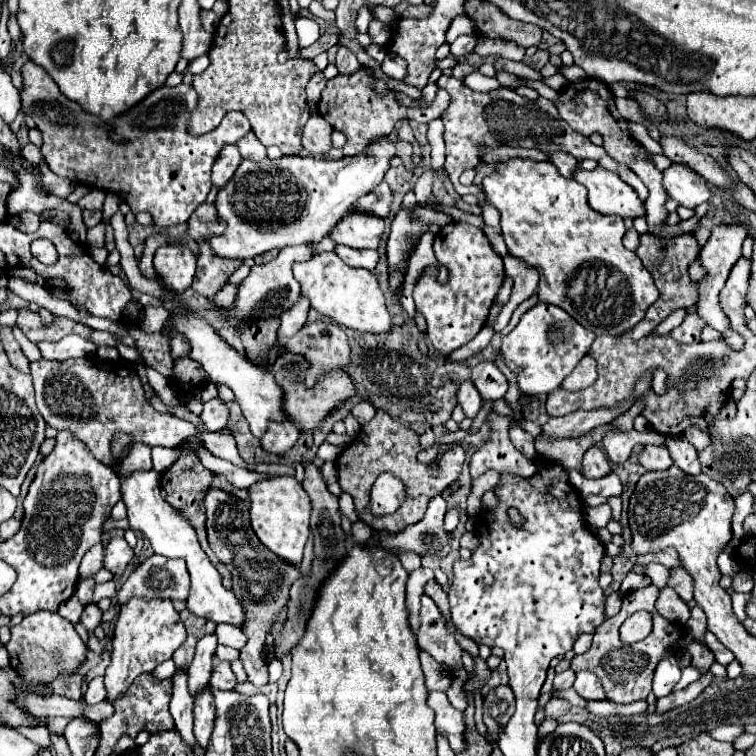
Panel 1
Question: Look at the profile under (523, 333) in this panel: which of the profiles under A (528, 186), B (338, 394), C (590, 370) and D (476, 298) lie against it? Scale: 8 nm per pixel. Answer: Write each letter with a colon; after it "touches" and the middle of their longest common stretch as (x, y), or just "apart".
A: touches (570, 315)
B: apart
C: touches (572, 370)
D: apart

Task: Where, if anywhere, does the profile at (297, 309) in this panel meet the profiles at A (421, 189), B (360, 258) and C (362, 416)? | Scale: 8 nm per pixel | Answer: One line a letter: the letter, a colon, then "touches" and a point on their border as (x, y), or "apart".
A: apart
B: apart
C: apart

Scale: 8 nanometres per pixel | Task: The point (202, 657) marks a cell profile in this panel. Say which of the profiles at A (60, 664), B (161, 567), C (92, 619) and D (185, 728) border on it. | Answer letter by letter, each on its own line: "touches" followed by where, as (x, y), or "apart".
A: apart
B: apart
C: apart
D: touches (187, 683)

